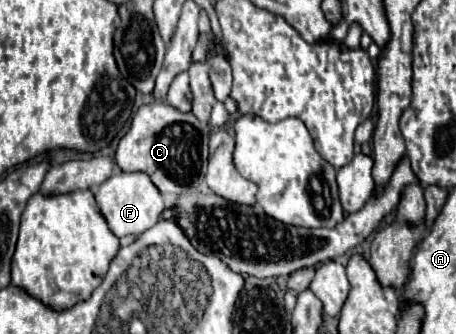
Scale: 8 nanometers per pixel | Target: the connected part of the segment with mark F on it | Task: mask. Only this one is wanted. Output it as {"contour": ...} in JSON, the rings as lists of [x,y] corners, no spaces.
{"contour":[[[117,170],[103,186],[95,190],[95,200],[99,206],[99,212],[107,218],[107,224],[115,236],[127,236],[127,234],[143,234],[147,228],[155,226],[159,220],[165,202],[159,192],[159,188],[151,182],[151,178],[145,172],[123,172]]]}

